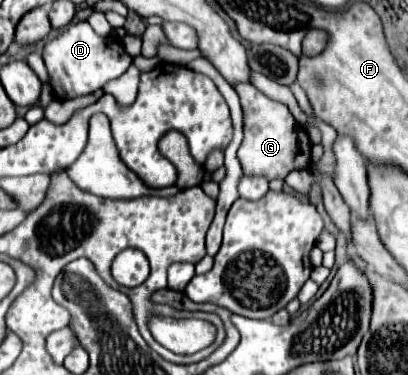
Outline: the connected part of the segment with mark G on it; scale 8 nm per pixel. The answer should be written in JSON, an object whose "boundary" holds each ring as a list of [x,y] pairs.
{"boundary":[[[235,83],[235,91],[241,99],[243,111],[243,141],[237,157],[241,161],[245,175],[265,175],[267,179],[285,177],[293,169],[303,169],[307,163],[307,157],[301,153],[299,133],[303,133],[301,127],[297,127],[297,121],[293,119],[287,105],[269,99],[265,93],[255,89],[251,83]]]}

